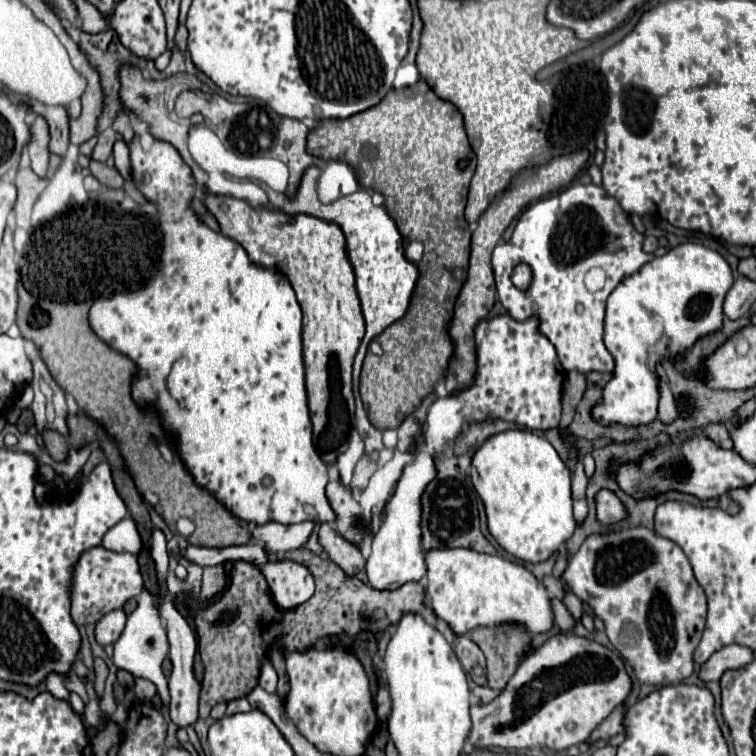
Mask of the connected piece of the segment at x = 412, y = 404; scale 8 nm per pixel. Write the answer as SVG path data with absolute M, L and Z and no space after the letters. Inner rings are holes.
M417 82L417 98L413 98L415 86L401 88L401 90L389 90L385 100L377 104L377 108L367 108L365 112L359 112L357 116L349 116L345 120L323 120L317 128L309 130L307 136L307 152L323 158L323 160L345 160L361 180L363 188L373 188L375 192L383 194L385 198L385 210L395 220L403 242L419 240L425 250L423 258L417 262L419 280L415 284L409 310L407 314L393 322L389 328L385 328L375 340L381 344L383 354L367 354L363 360L361 370L361 400L365 404L369 422L379 428L397 428L401 422L397 420L397 412L403 412L405 416L411 414L421 400L433 392L433 386L437 380L443 378L447 362L453 354L453 344L447 334L447 324L453 316L453 304L455 298L463 286L465 274L461 280L453 280L453 268L467 268L469 262L469 240L471 232L467 230L467 220L463 216L465 202L467 202L467 190L471 176L475 172L477 158L469 146L465 128L463 128L463 116L459 110L441 98L433 94L433 90L425 82Z

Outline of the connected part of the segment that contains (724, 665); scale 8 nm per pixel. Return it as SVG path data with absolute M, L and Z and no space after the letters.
M729 644L721 650L717 650L699 670L699 678L703 682L709 680L719 680L723 676L723 672L727 670L737 670L743 668L745 664L753 662L753 650L739 646L739 644Z

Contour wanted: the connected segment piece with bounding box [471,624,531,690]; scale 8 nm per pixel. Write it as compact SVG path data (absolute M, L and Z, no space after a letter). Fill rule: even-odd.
M501 624L493 628L475 628L471 640L479 644L487 658L487 684L503 690L519 664L519 656L531 644L529 632L517 624Z

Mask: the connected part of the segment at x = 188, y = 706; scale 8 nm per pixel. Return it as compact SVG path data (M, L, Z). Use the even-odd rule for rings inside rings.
M165 594L161 598L161 606L159 606L159 614L167 624L167 640L169 640L169 658L173 662L173 670L171 676L167 678L169 682L169 692L171 692L171 704L169 704L169 712L171 712L171 720L185 728L197 722L197 700L199 700L199 682L193 676L193 656L197 652L197 640L195 640L195 632L191 628L191 624L187 622L187 618L181 614L181 610L177 608L177 604L173 602L171 594Z

